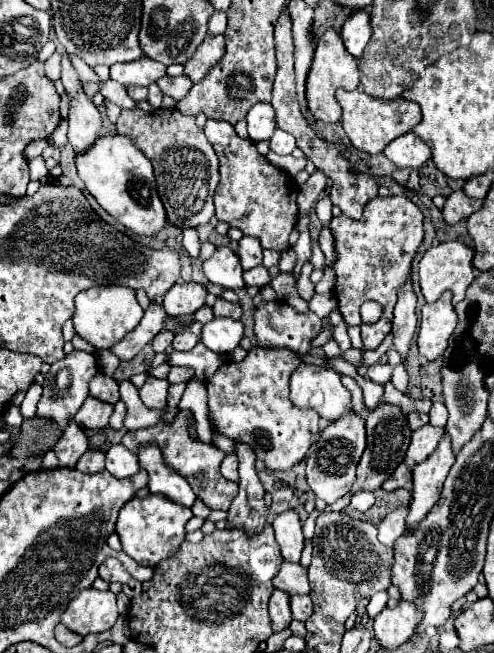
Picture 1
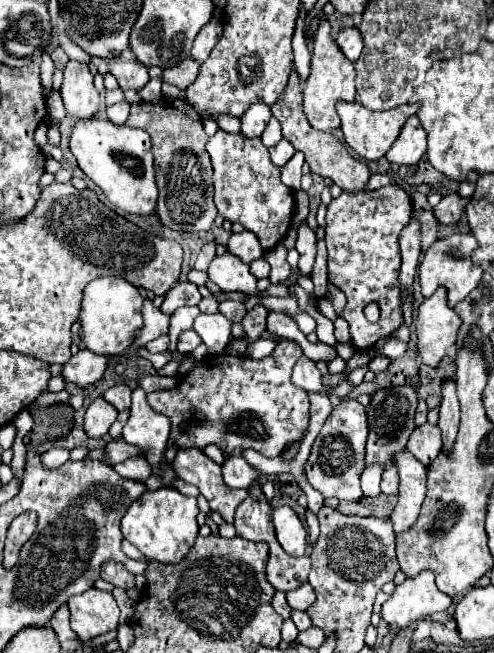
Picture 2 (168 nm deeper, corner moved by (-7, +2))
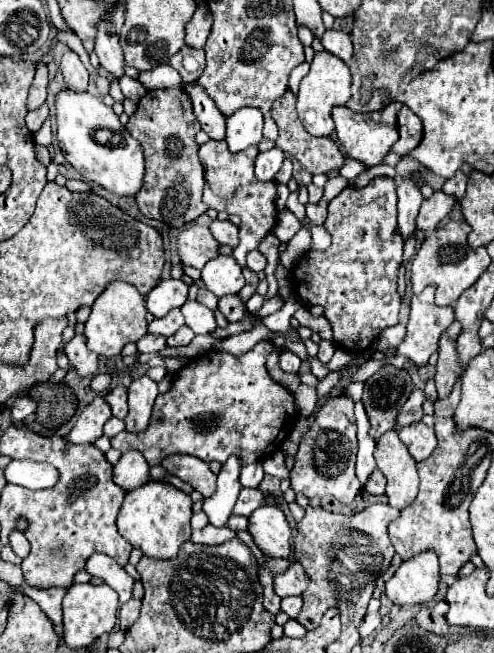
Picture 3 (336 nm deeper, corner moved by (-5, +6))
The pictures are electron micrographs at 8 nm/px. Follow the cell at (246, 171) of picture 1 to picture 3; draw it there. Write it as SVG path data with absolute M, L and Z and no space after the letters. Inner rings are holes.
M208 141L200 147L198 157L200 163L204 165L204 193L202 193L202 201L208 207L214 207L216 211L224 211L228 215L238 215L242 219L240 223L240 243L234 249L234 259L242 268L242 273L246 284L240 290L238 295L246 303L246 301L256 293L259 283L257 273L249 270L246 266L246 253L250 249L258 249L262 237L266 237L266 233L272 231L272 227L276 225L276 207L274 207L274 195L276 195L276 183L272 185L260 185L260 181L256 181L256 177L252 177L252 165L254 159L258 155L256 147L248 147L242 153L230 153L228 145L224 145L224 141Z

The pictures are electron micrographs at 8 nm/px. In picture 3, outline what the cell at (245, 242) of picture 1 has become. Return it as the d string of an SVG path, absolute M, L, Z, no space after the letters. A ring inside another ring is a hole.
M220 219L212 221L210 233L214 235L214 239L218 239L220 245L230 245L230 247L238 245L238 227L234 227L230 221L220 221Z

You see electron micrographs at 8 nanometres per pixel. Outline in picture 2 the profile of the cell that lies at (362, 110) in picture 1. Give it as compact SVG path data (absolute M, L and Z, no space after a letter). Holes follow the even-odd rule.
M338 101L338 103L336 103L336 111L338 111L340 119L342 119L342 125L340 125L340 127L342 127L342 131L344 131L344 141L346 141L360 157L364 157L364 159L368 159L368 161L378 161L378 159L382 159L382 157L388 153L388 149L390 149L392 143L396 141L400 129L404 127L406 119L412 117L412 115L416 115L418 109L420 109L420 105L416 103L416 105L402 105L402 107L394 107L394 109L390 109L390 111L378 113L378 111L366 109L366 107L360 105L358 101L352 101L352 103L348 103L348 101Z

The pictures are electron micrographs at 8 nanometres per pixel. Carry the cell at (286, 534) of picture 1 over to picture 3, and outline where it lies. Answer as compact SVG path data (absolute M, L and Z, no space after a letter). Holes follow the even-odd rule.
M262 505L248 517L248 533L266 557L288 559L292 531L284 513L274 505Z

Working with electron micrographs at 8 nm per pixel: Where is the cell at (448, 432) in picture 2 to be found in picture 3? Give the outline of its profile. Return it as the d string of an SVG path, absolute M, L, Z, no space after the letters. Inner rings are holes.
M446 333L440 337L440 349L438 349L438 363L436 363L436 389L438 397L448 397L454 383L458 381L462 373L462 367L458 363L458 351L456 341L452 341Z

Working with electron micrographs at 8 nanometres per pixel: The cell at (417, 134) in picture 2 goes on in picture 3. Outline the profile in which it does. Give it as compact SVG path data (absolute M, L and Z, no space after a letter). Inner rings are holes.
M406 105L400 107L398 111L398 133L400 133L400 139L398 143L394 143L392 151L394 153L400 153L400 155L406 155L410 153L422 139L422 121L418 115L414 115Z

